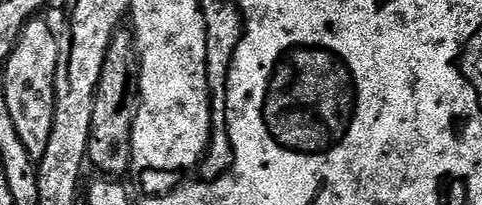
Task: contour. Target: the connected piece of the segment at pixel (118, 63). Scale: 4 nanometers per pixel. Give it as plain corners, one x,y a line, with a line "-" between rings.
122,27
114,33
111,47
107,47
107,59
103,67
103,75
99,79
95,99
95,115
91,119
87,158
88,164
94,165
101,172
98,174
109,179
124,178
124,173
128,174
133,164
131,139
133,138
133,120
137,114
138,76
137,39
128,28

